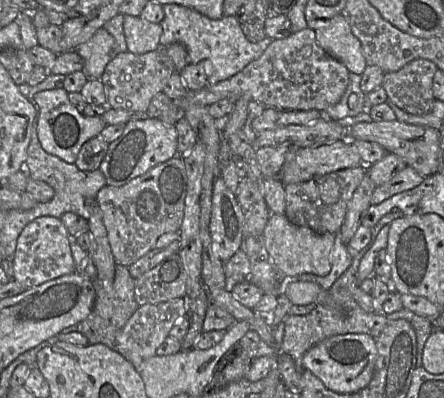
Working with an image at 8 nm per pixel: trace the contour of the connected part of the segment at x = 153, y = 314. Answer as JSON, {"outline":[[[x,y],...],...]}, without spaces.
{"outline":[[[186,296],[156,304],[140,305],[117,333],[114,350],[119,352],[135,368],[139,367],[144,360],[156,354],[157,348],[169,336],[171,328],[180,318],[185,317],[186,313]]]}

